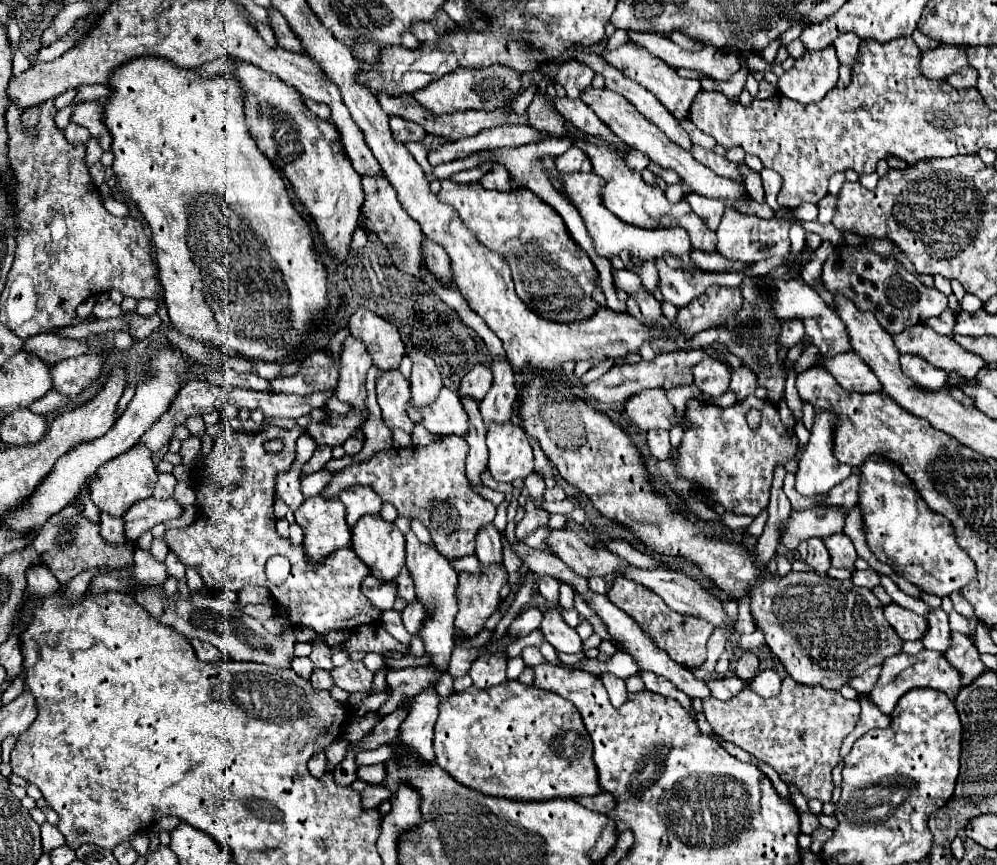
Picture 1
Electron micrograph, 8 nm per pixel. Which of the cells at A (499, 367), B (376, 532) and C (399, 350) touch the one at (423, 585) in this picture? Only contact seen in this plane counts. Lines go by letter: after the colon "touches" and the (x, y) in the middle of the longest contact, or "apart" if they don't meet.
A: apart
B: touches (404, 549)
C: apart

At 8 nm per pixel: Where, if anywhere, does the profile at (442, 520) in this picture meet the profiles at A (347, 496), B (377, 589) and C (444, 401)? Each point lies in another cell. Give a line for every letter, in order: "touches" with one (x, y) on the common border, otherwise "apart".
A: touches (363, 485)
B: apart
C: touches (454, 434)

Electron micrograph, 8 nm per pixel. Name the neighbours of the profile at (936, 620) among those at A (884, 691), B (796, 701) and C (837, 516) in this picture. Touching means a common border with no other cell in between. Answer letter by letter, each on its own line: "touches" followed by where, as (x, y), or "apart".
A: touches (933, 650)
B: apart
C: apart

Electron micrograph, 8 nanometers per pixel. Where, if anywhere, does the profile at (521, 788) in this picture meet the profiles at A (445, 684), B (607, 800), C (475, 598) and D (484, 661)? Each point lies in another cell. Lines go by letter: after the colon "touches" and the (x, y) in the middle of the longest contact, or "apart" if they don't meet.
A: touches (448, 696)
B: touches (588, 795)
C: apart
D: touches (488, 686)

